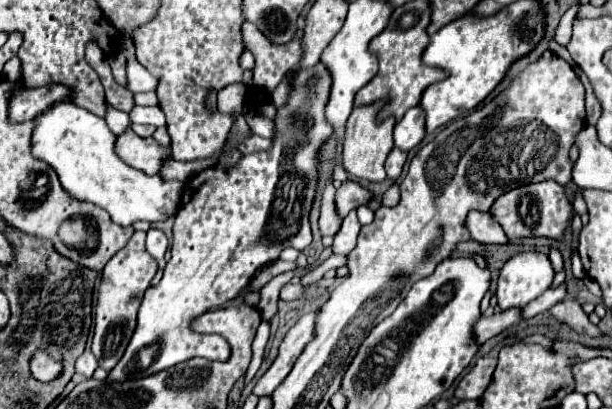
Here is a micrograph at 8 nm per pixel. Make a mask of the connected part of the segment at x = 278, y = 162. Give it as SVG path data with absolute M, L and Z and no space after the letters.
M318 62L316 66L308 68L308 70L298 70L298 74L294 76L294 82L292 82L294 90L290 94L290 100L284 108L278 110L278 118L276 118L276 138L274 138L274 146L268 150L268 152L258 152L258 154L250 154L250 156L242 156L242 160L238 162L238 166L226 170L222 166L214 166L214 168L206 168L202 170L200 174L196 174L194 178L190 178L186 184L184 184L184 192L182 192L182 202L180 202L180 208L176 212L176 220L174 220L174 238L172 238L172 258L168 260L166 268L164 268L164 276L160 280L158 286L152 286L146 290L144 294L144 300L142 300L142 306L140 306L140 312L138 312L138 326L134 330L134 336L122 356L122 360L108 372L108 378L110 382L126 382L126 380L136 380L136 378L142 378L142 376L150 376L150 374L156 374L160 370L166 370L166 368L172 368L180 362L186 362L190 358L196 358L196 356L202 356L202 358L208 358L208 360L226 360L230 356L230 346L228 342L224 342L222 336L218 334L196 334L190 330L190 320L204 314L206 310L214 308L214 306L222 306L226 302L230 302L232 298L236 298L242 288L250 282L250 278L254 276L256 270L260 270L262 266L274 262L278 258L278 254L286 248L286 246L292 246L296 250L304 250L312 244L312 232L310 232L310 222L308 222L308 214L310 214L310 208L312 208L312 200L314 200L314 190L316 190L316 178L318 178L318 172L316 172L316 152L320 148L320 144L332 136L330 134L330 124L324 120L324 106L326 106L326 98L330 94L330 74L326 74L326 68Z

